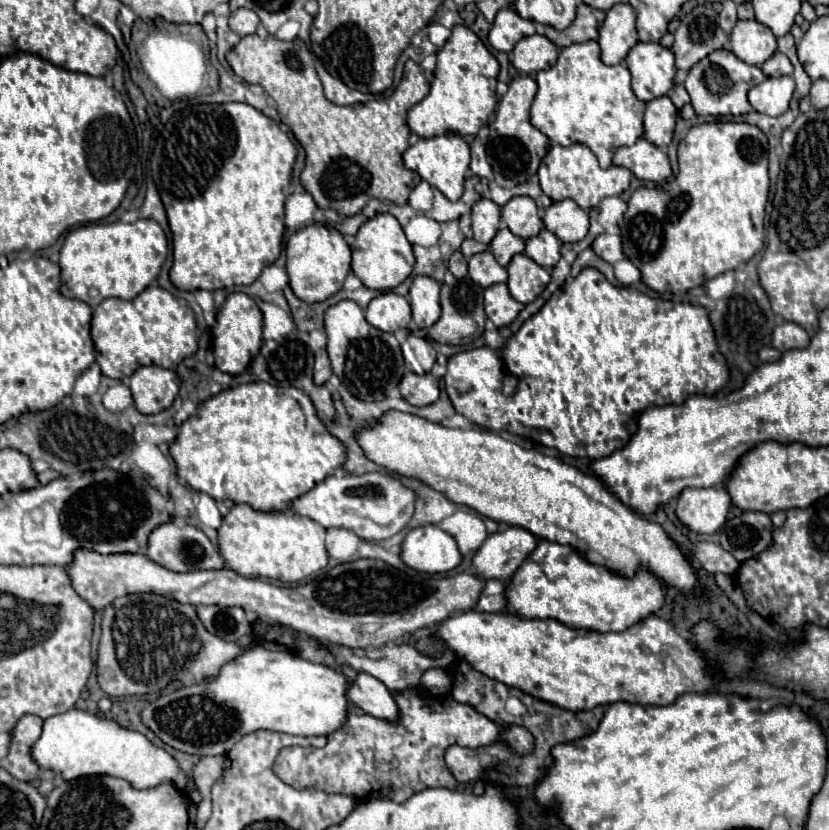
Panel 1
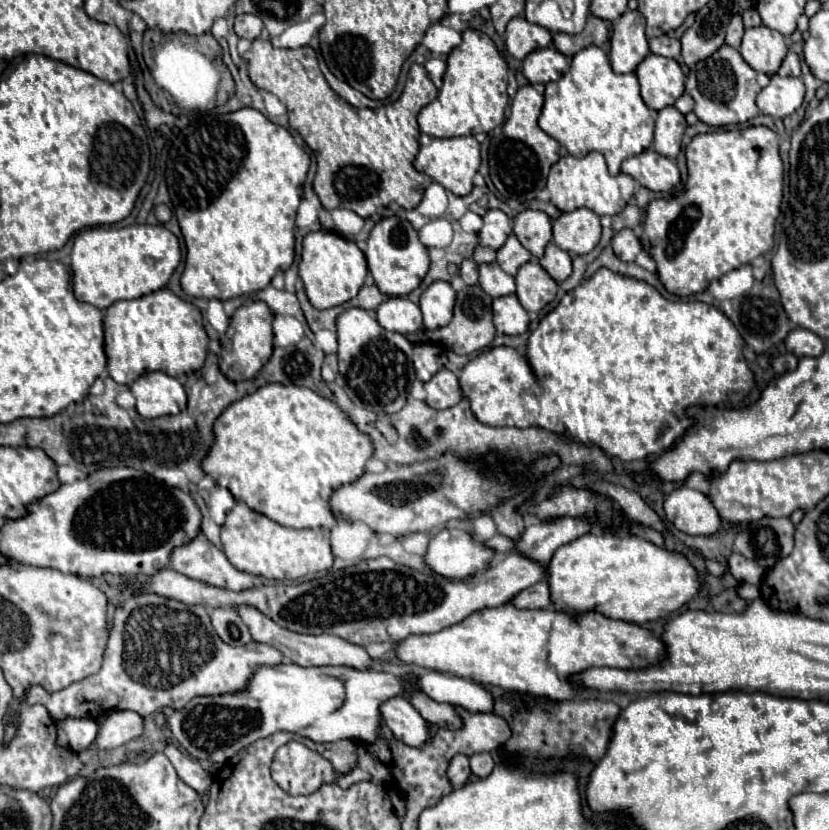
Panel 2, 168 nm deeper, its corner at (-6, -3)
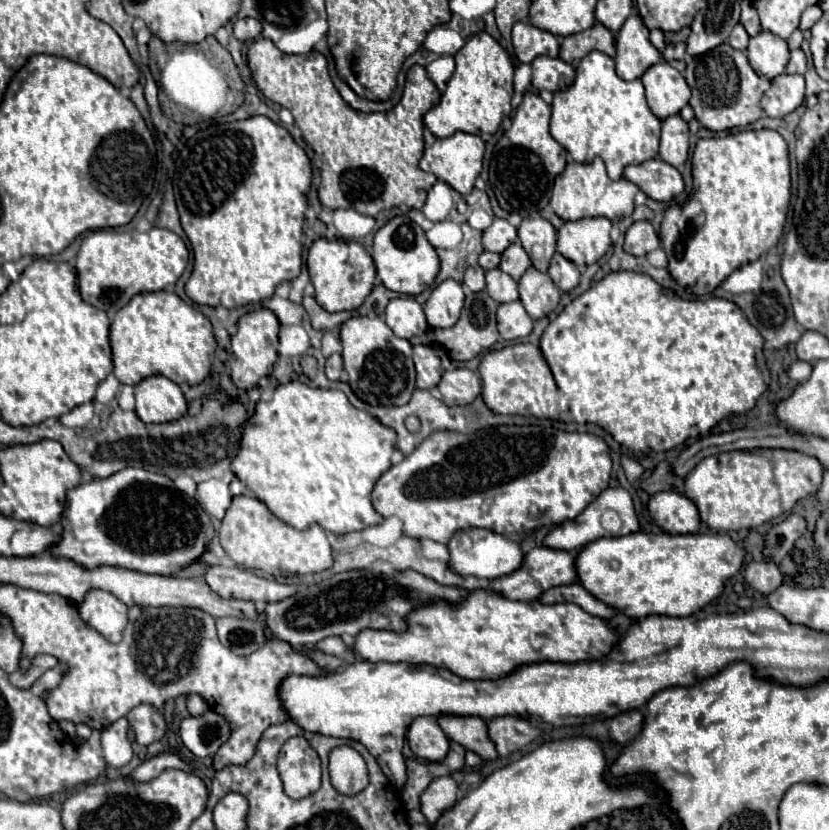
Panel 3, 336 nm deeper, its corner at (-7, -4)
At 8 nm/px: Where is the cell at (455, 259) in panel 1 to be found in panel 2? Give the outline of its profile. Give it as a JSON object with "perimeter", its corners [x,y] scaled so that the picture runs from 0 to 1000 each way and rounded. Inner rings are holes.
{"perimeter":[[[560,313],[555,320],[555,333],[562,342],[577,342],[577,318],[572,313]]]}

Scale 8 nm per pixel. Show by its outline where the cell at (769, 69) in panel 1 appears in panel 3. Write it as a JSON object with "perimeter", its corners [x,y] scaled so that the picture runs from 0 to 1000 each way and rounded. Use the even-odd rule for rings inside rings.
{"perimeter":[[[966,59],[954,61],[954,71],[949,76],[949,88],[964,88],[969,90],[973,86],[973,76],[971,76],[971,66]]]}

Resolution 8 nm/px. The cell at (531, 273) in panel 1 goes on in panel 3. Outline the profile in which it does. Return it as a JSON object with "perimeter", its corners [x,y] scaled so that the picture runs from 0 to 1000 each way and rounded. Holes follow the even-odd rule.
{"perimeter":[[[638,322],[626,339],[626,360],[633,367],[641,384],[653,384],[674,367],[677,351],[662,336],[660,329]]]}

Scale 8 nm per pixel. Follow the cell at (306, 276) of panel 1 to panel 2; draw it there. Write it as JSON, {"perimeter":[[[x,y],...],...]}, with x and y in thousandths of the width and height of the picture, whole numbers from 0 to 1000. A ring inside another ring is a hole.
{"perimeter":[[[396,277],[374,280],[367,287],[364,313],[362,313],[359,325],[369,345],[372,361],[376,364],[379,371],[403,371],[425,361],[439,345],[439,335],[444,330],[439,304],[429,296],[429,292]]]}

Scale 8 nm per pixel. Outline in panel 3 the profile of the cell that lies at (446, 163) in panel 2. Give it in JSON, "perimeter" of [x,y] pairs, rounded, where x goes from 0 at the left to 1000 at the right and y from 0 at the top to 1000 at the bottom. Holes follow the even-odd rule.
{"perimeter":[[[554,158],[554,160],[544,163],[544,165],[527,167],[520,177],[515,177],[510,192],[505,194],[505,201],[508,201],[508,204],[515,204],[517,208],[522,208],[527,216],[537,218],[537,220],[544,223],[549,230],[554,230],[556,235],[563,235],[563,233],[568,233],[575,211],[580,208],[583,182],[585,182],[585,172],[580,170],[580,165]]]}

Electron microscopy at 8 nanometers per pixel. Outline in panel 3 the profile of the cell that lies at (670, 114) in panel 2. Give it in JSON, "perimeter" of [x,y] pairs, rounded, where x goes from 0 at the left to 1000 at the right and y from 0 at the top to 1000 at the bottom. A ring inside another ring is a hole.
{"perimeter":[[[809,139],[797,148],[795,189],[812,201],[821,201],[831,189],[831,153],[821,139]]]}

